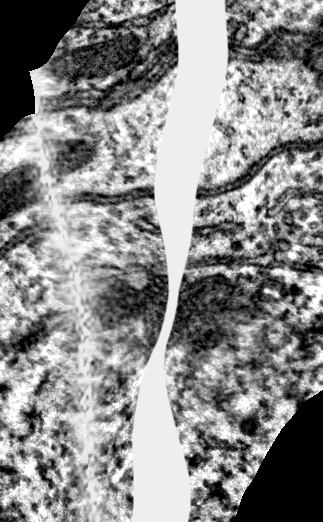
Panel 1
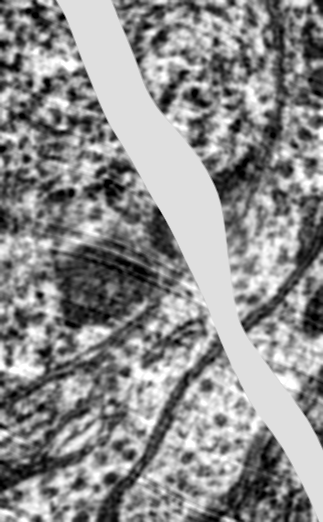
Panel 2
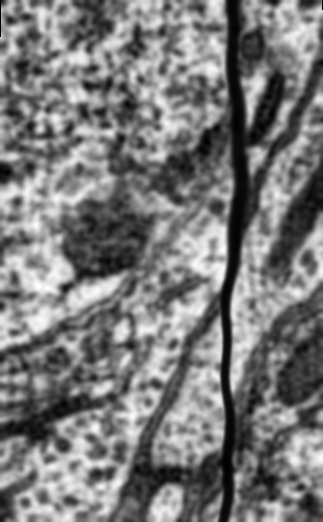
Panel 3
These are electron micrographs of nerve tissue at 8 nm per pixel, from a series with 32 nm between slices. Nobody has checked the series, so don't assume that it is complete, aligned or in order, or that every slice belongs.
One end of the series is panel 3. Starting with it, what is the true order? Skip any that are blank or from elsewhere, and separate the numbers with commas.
3, 2, 1

